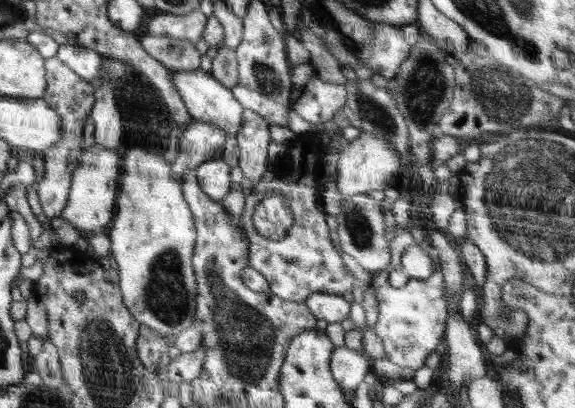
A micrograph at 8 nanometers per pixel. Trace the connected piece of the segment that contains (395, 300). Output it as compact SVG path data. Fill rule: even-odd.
M398 228L390 230L391 261L386 268L377 271L377 275L372 282L374 294L378 300L378 320L373 330L382 340L387 360L394 362L397 366L402 366L414 370L422 368L426 358L436 347L445 342L445 329L447 327L447 286L445 285L443 274L440 272L441 266L437 265L434 272L428 278L417 279L408 277L405 286L398 286L397 289L390 285L388 275L392 270L401 269L402 253L410 245L416 244L410 230Z

